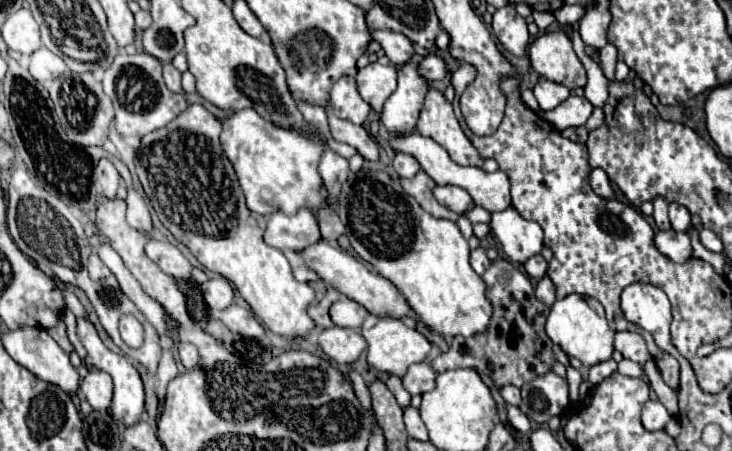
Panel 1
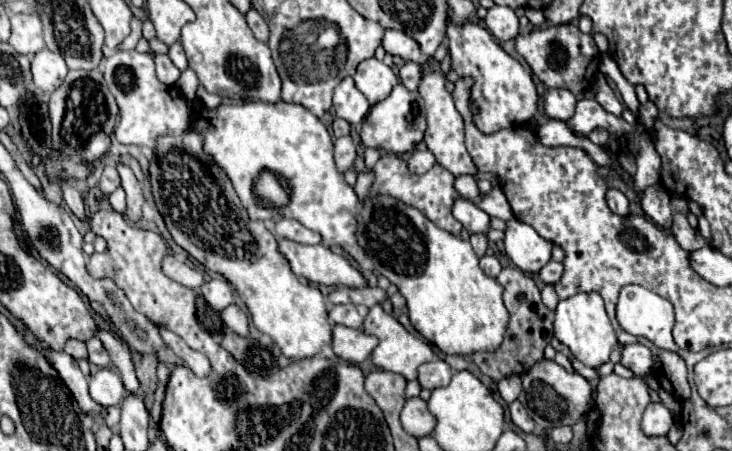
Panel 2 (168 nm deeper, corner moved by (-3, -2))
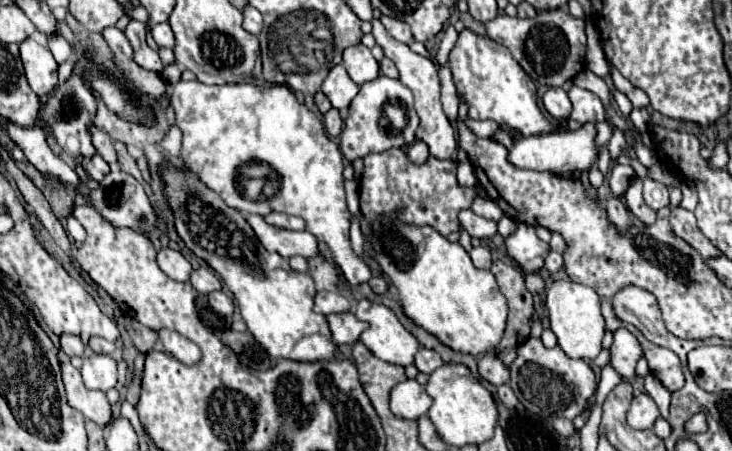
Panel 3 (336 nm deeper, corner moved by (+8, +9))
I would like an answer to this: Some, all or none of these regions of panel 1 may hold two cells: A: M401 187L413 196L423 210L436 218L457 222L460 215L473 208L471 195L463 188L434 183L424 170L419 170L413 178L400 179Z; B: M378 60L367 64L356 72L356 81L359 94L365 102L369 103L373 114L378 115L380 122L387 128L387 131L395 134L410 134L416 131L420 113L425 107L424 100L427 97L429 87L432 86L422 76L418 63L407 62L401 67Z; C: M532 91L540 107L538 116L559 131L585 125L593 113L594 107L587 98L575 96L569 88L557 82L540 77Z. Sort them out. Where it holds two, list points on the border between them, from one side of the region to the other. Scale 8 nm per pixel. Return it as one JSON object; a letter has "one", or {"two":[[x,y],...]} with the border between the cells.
{"A":{"two":[[435,184],[431,188],[432,195],[440,203],[460,214]]},"B":{"two":[[398,67],[396,88],[388,96],[378,114]]},"C":{"two":[[571,94],[551,109],[540,111]]}}

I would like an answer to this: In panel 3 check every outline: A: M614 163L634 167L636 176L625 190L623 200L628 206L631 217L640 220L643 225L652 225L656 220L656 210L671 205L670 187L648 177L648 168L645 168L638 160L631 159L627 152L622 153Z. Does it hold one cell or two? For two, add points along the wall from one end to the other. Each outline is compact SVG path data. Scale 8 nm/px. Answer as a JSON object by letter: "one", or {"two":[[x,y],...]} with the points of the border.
{"A":{"two":[[636,176],[642,182],[642,197],[655,210]]}}

